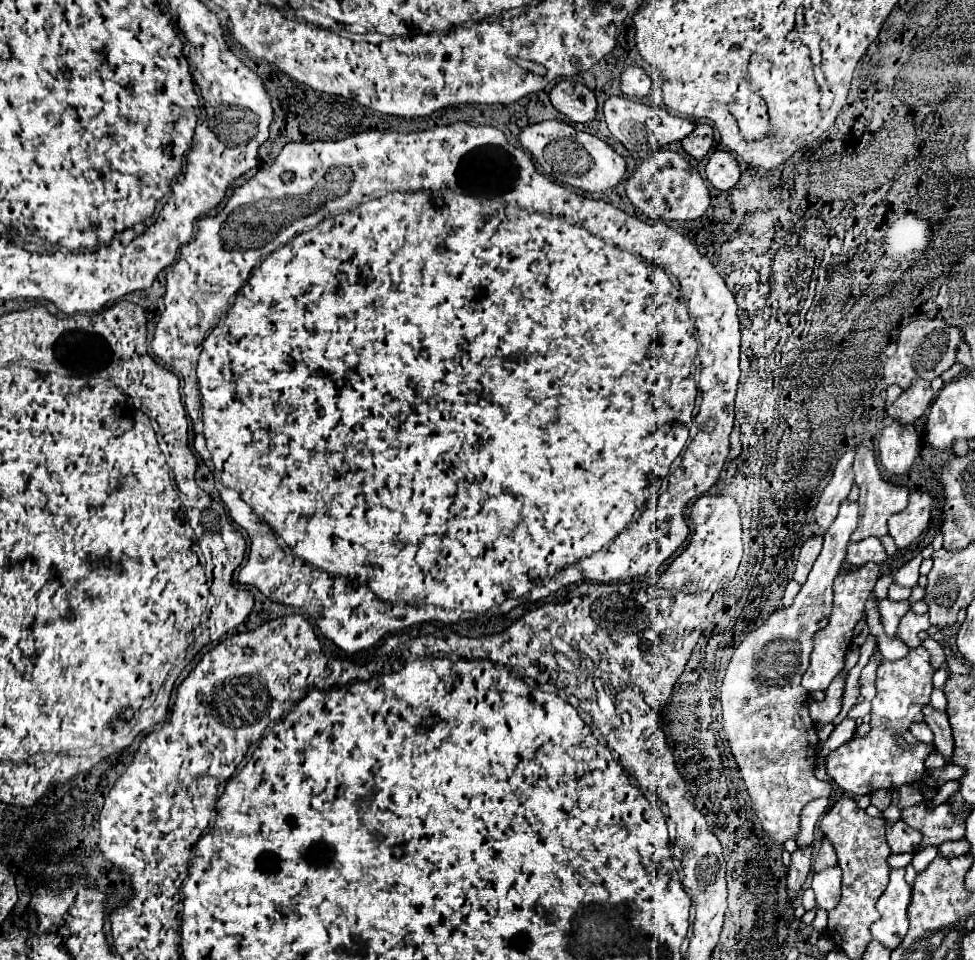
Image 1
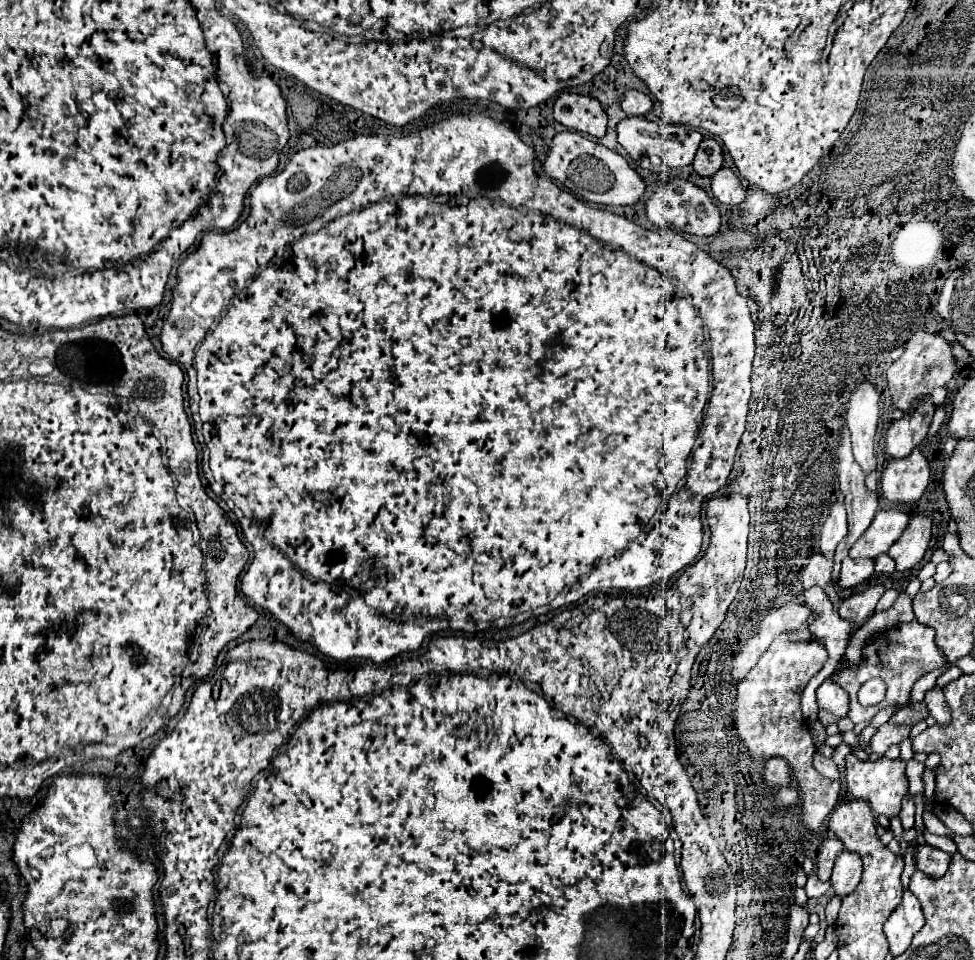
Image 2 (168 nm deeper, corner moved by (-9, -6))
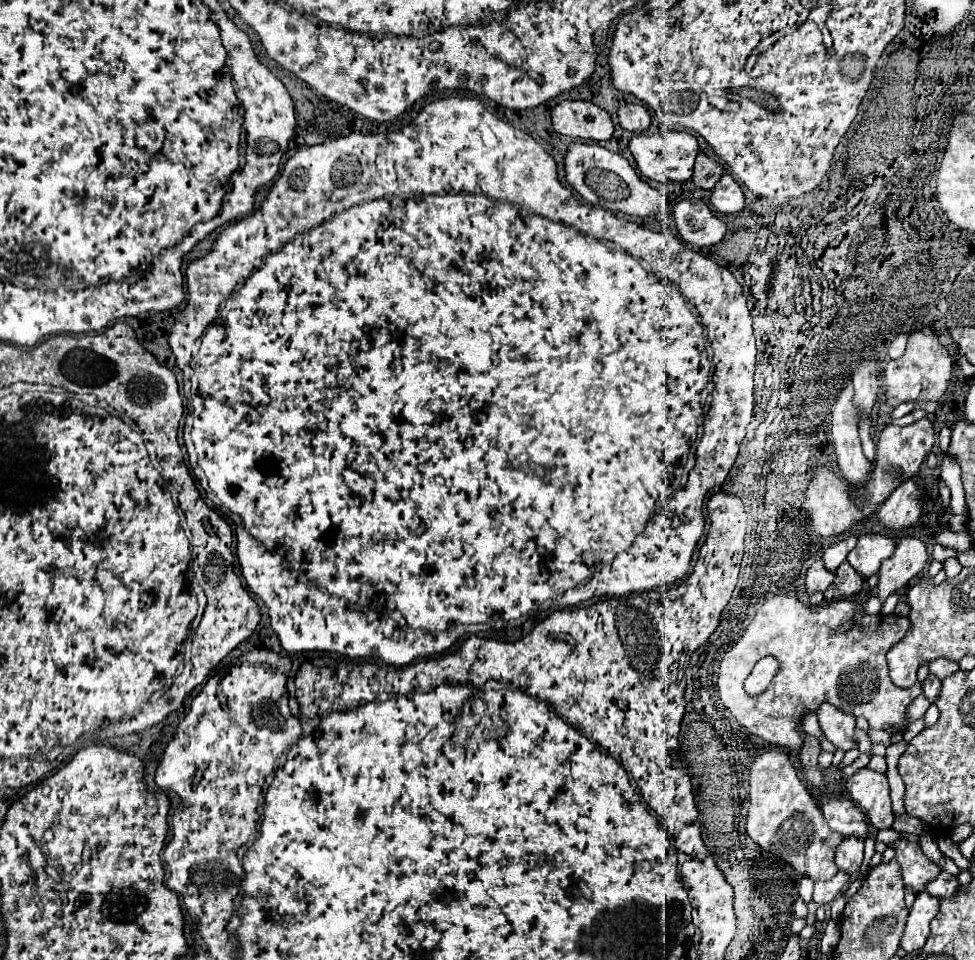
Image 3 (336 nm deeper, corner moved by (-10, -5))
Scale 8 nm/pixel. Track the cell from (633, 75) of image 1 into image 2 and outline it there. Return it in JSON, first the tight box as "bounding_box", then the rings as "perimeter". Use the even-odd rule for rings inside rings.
{"bounding_box":[622,90,652,116],"perimeter":[[[630,90],[622,100],[622,110],[626,116],[646,116],[652,110],[652,100],[638,90]]]}

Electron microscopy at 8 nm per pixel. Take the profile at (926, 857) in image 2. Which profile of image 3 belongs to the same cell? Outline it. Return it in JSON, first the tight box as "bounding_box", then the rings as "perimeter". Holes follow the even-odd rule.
{"bounding_box":[925,871,959,897],"perimeter":[[[941,871],[931,883],[927,883],[925,891],[935,895],[935,897],[951,897],[955,891],[959,889],[959,881],[955,875],[949,875],[945,871]]]}

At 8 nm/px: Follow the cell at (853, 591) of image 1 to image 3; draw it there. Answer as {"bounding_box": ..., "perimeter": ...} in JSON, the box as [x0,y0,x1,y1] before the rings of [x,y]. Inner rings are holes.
{"bounding_box":[815,703,855,751],"perimeter":[[[821,703],[819,711],[815,711],[819,717],[819,727],[823,735],[843,751],[855,747],[855,715],[847,715],[845,711],[839,711],[837,707],[831,707],[831,703]]]}

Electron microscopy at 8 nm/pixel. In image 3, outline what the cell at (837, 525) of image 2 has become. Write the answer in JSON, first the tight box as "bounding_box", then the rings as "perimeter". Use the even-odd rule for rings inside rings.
{"bounding_box":[823,537,857,571],"perimeter":[[[845,537],[845,539],[839,539],[837,543],[829,545],[825,551],[823,551],[823,563],[829,571],[837,571],[837,567],[845,561],[847,553],[855,547],[857,543],[857,537]]]}

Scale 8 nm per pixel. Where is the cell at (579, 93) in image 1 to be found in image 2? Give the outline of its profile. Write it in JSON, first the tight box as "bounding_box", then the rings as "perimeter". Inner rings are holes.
{"bounding_box":[554,92,608,138],"perimeter":[[[568,92],[560,94],[554,102],[554,120],[570,130],[586,132],[594,138],[602,138],[608,126],[608,116],[596,98]]]}

